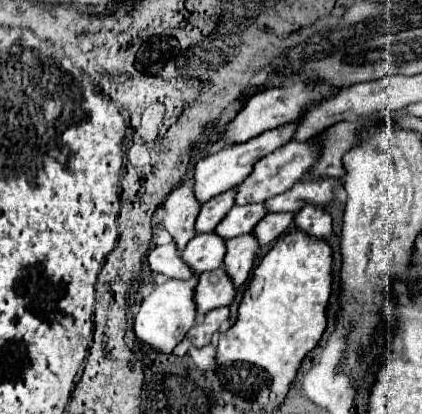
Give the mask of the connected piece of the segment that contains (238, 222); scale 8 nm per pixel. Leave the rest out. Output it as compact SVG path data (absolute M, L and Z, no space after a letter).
M248 204L248 206L232 206L228 210L228 214L222 218L222 222L214 228L214 232L222 238L222 240L230 240L242 234L248 234L254 224L264 218L264 204Z

